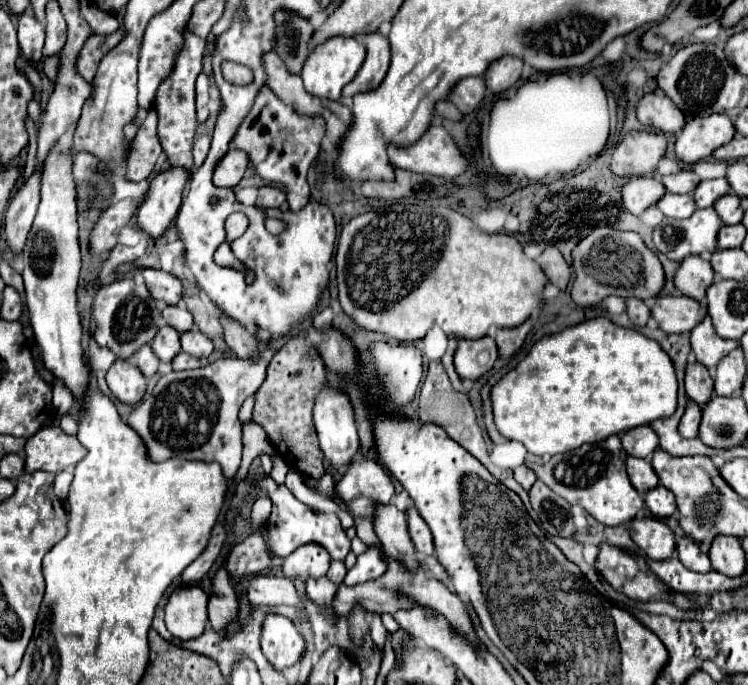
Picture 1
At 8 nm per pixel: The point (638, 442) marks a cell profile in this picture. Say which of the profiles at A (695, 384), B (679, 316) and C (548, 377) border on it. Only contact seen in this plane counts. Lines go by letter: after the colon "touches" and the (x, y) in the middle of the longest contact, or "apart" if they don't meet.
A: apart
B: apart
C: touches (635, 427)

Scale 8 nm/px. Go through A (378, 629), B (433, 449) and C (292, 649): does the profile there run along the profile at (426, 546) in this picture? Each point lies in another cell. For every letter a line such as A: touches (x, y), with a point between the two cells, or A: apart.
A: apart
B: touches (427, 526)
C: apart

